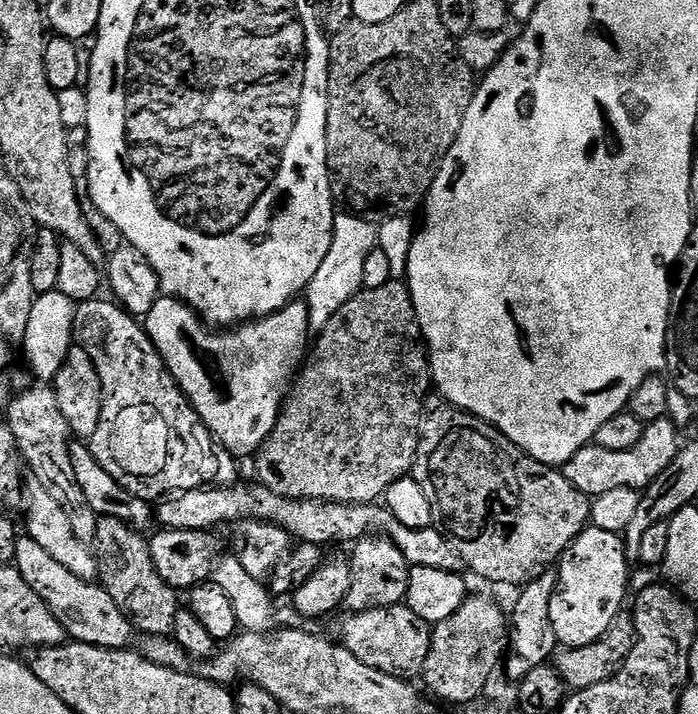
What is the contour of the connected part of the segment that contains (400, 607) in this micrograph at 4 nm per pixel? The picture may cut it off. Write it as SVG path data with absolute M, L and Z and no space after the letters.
M407 603L371 608L365 612L348 612L345 617L340 624L339 639L342 647L350 650L358 662L366 662L366 666L374 666L374 670L382 670L382 674L409 682L415 681L423 673L430 654L433 625L418 618Z

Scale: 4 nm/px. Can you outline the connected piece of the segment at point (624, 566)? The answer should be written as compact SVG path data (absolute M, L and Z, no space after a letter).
M591 526L584 529L584 533L564 551L563 556L558 561L556 589L554 590L554 596L550 598L550 622L554 626L557 645L563 646L564 648L590 646L590 642L598 642L602 638L602 634L606 634L606 630L610 630L610 622L614 622L614 618L618 618L625 611L624 599L628 596L628 567L630 567L628 551L625 550L624 541L617 533L611 532L610 530L598 530Z

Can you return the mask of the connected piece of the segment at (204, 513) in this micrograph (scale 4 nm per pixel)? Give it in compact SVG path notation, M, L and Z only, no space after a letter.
M209 486L195 488L190 492L173 495L165 499L158 508L158 520L168 530L216 530L220 523L231 525L241 520L267 520L285 528L289 536L305 544L348 544L364 536L383 534L393 540L402 550L412 568L446 570L457 574L465 571L464 560L454 550L452 543L444 537L439 528L411 528L402 526L393 518L387 507L376 504L339 504L325 500L287 500L263 486L255 486L243 492L240 486Z

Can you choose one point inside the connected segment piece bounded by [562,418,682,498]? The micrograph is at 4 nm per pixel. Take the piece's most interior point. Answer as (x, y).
(595, 471)

